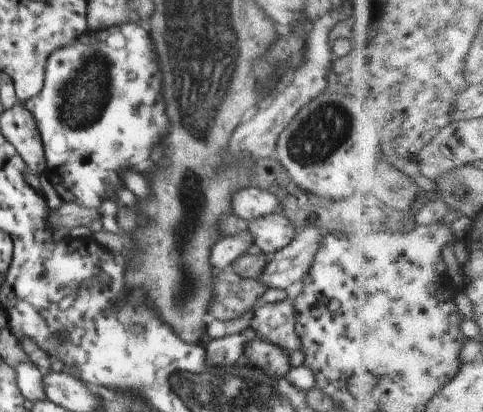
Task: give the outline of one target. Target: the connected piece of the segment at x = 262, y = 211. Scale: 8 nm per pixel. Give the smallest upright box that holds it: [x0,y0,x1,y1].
[233,188,282,221]

